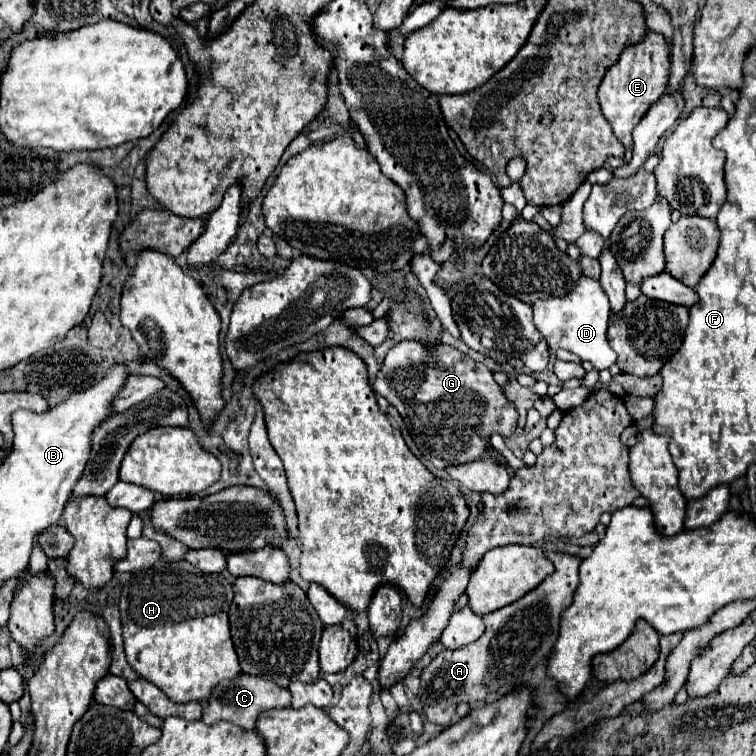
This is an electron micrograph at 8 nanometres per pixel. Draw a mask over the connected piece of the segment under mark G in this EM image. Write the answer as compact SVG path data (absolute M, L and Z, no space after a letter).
M401 340L387 352L373 390L399 410L421 456L435 468L467 464L487 452L499 466L509 466L505 456L491 448L489 438L493 434L501 438L513 434L519 422L515 404L505 396L485 364L475 362L457 348L439 344L429 356L427 346L419 340Z

